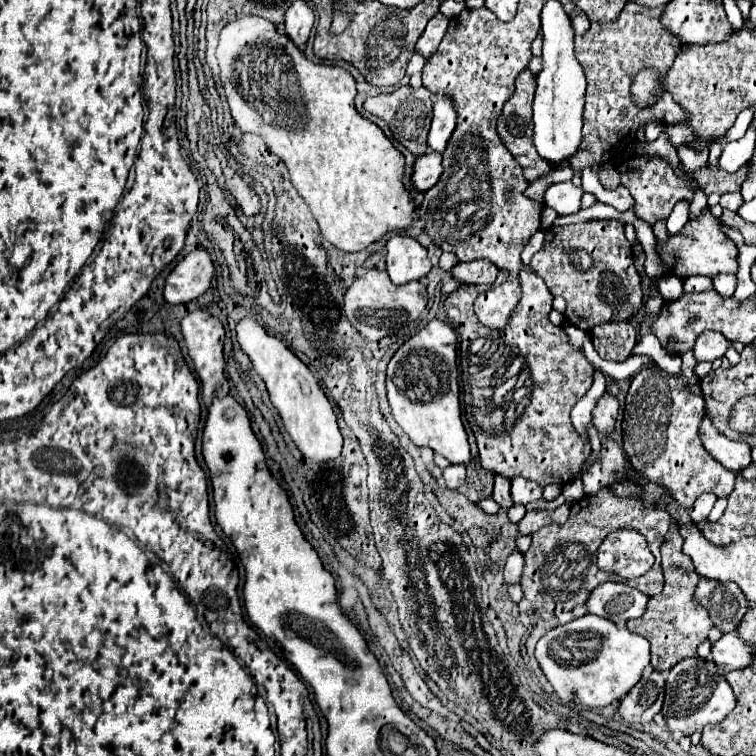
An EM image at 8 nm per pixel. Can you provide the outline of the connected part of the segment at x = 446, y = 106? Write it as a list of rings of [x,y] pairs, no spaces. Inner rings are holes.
[[[437,93],[433,105],[433,123],[429,131],[429,147],[437,153],[443,153],[455,125],[457,125],[457,113],[451,97],[447,97],[445,93]]]

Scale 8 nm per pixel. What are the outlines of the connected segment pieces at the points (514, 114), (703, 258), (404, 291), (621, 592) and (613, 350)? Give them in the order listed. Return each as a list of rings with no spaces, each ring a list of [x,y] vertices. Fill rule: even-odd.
[[[521,71],[515,83],[515,93],[511,95],[511,99],[503,105],[501,117],[497,119],[497,133],[499,139],[503,141],[503,145],[509,149],[509,153],[517,159],[517,163],[523,167],[527,181],[535,181],[539,175],[551,173],[553,169],[537,155],[533,141],[531,141],[531,105],[533,105],[533,95],[535,95],[535,75],[531,71]]]
[[[703,211],[699,219],[687,221],[687,225],[679,235],[669,235],[667,245],[659,243],[659,255],[667,267],[667,273],[683,279],[689,275],[713,277],[717,273],[737,273],[739,269],[739,263],[737,263],[739,251],[735,243],[723,235],[719,221],[709,211]]]
[[[369,269],[363,277],[357,277],[353,285],[345,293],[345,313],[351,325],[361,333],[367,341],[379,341],[387,337],[407,323],[415,321],[427,305],[427,289],[421,281],[411,281],[405,285],[393,285],[387,271]]]
[[[601,583],[587,601],[589,613],[607,617],[617,625],[625,625],[629,619],[639,619],[647,609],[647,595],[623,583]]]
[[[607,321],[591,329],[591,339],[599,357],[625,361],[637,343],[637,329],[631,321]]]

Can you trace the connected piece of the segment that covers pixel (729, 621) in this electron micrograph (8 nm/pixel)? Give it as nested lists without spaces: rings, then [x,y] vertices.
[[[701,579],[695,591],[695,599],[699,605],[703,605],[709,611],[709,617],[713,625],[721,633],[735,631],[739,627],[739,621],[751,607],[747,597],[743,597],[743,591],[735,583],[719,583],[711,579]]]

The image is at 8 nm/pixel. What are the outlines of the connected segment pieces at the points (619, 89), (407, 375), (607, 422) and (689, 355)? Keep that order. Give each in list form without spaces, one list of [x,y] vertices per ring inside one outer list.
[[[629,1],[619,17],[611,23],[591,23],[589,31],[575,39],[575,57],[581,63],[587,77],[587,95],[585,95],[585,125],[583,141],[577,153],[571,157],[573,169],[585,169],[595,165],[605,165],[619,153],[627,151],[635,141],[637,129],[645,127],[651,121],[663,125],[681,123],[687,119],[687,113],[677,105],[669,93],[665,93],[653,107],[637,109],[629,99],[631,79],[645,67],[651,69],[669,69],[675,61],[681,41],[661,23],[663,7],[643,7],[635,1]]]
[[[431,319],[397,349],[387,367],[387,397],[397,425],[417,447],[431,447],[449,463],[469,463],[469,441],[459,409],[457,333],[445,321]]]
[[[609,391],[603,393],[603,397],[599,397],[595,409],[593,409],[593,425],[599,429],[601,435],[609,435],[613,425],[615,425],[615,419],[617,419],[617,397],[611,395]]]
[[[687,351],[683,353],[683,377],[689,377],[689,379],[697,379],[697,375],[693,373],[693,367],[695,367],[695,357],[693,357],[693,351]]]

